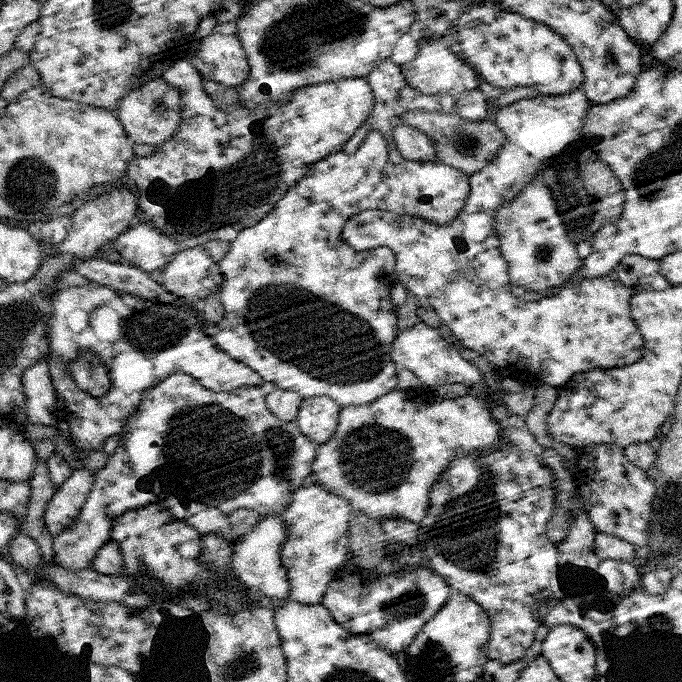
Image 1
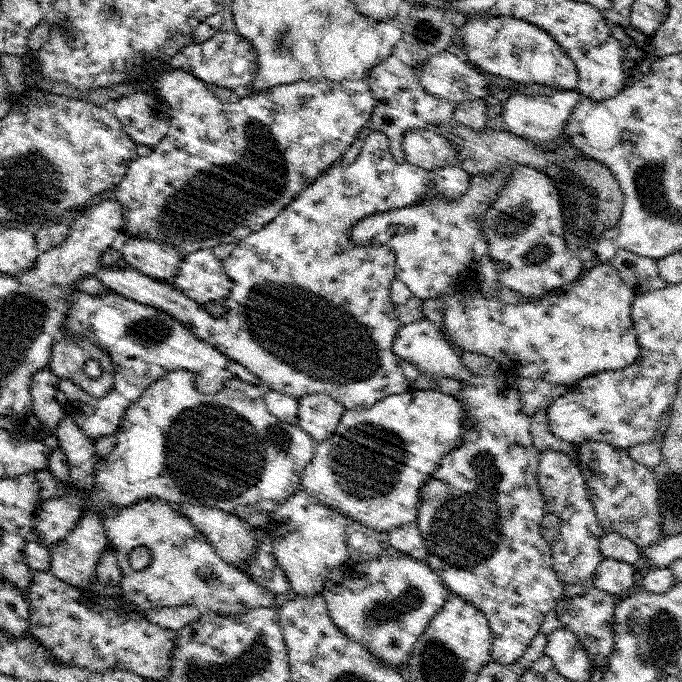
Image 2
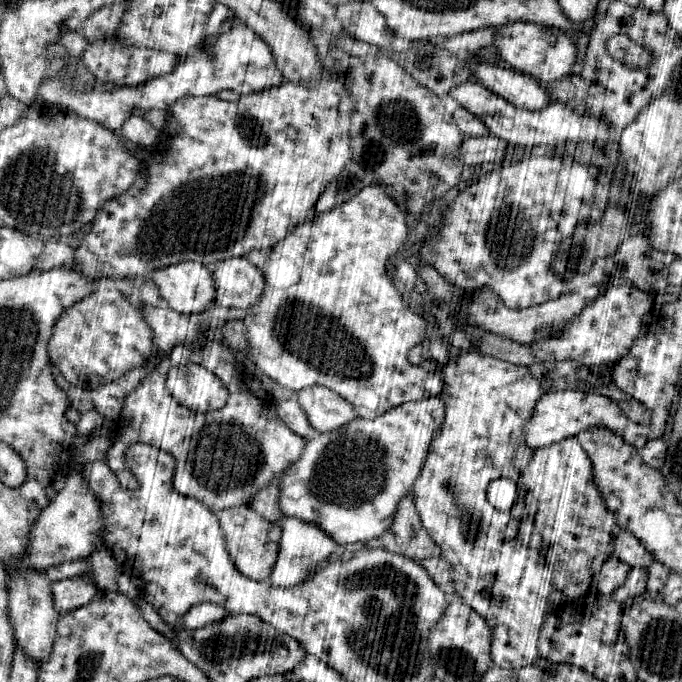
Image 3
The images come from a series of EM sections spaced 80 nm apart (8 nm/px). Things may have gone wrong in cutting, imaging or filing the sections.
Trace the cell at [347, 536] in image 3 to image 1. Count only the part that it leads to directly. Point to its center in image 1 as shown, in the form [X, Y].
[385, 457]

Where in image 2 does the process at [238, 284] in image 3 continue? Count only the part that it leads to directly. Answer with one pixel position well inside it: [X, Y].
[202, 277]

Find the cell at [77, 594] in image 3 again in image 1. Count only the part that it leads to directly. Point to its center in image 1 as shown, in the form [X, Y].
[227, 450]

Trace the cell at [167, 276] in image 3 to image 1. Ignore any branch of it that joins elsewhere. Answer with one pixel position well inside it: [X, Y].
[142, 246]

